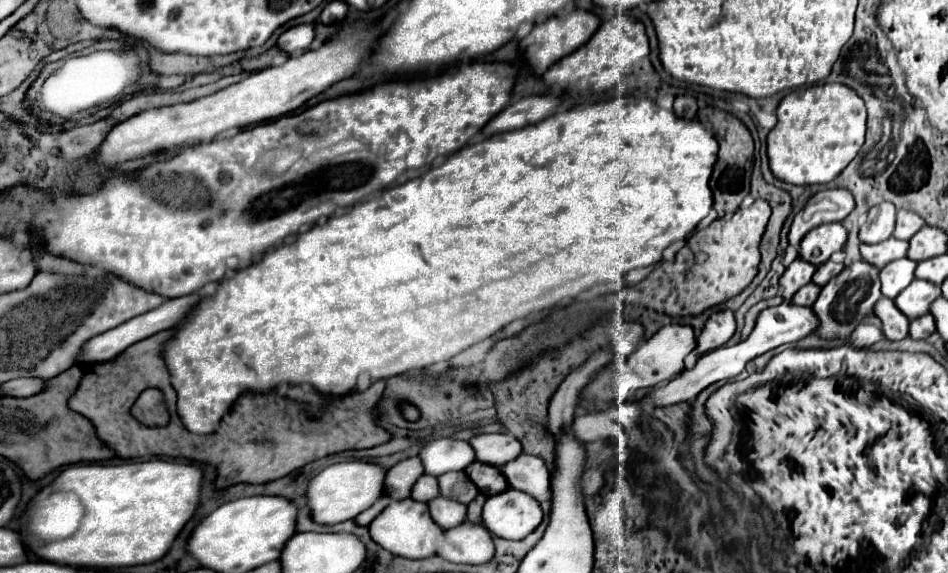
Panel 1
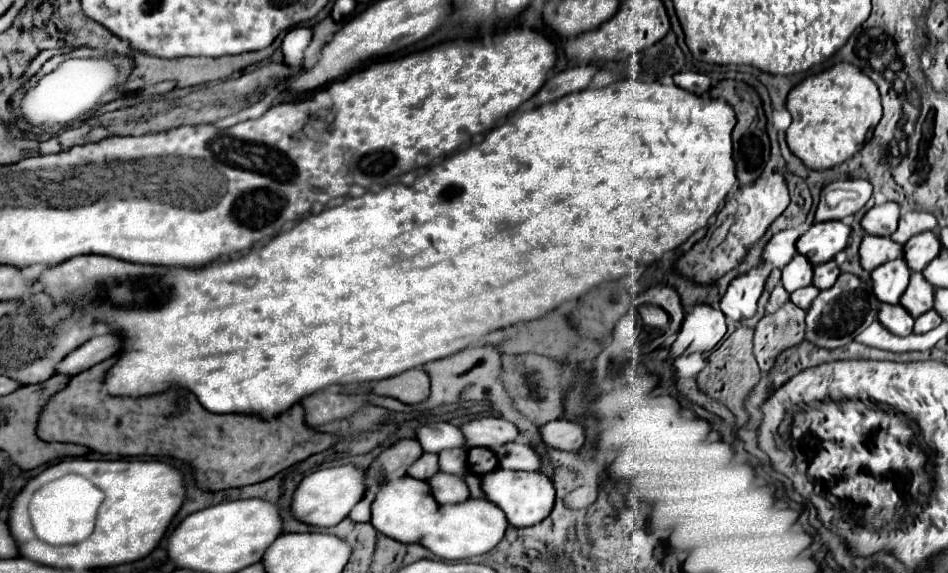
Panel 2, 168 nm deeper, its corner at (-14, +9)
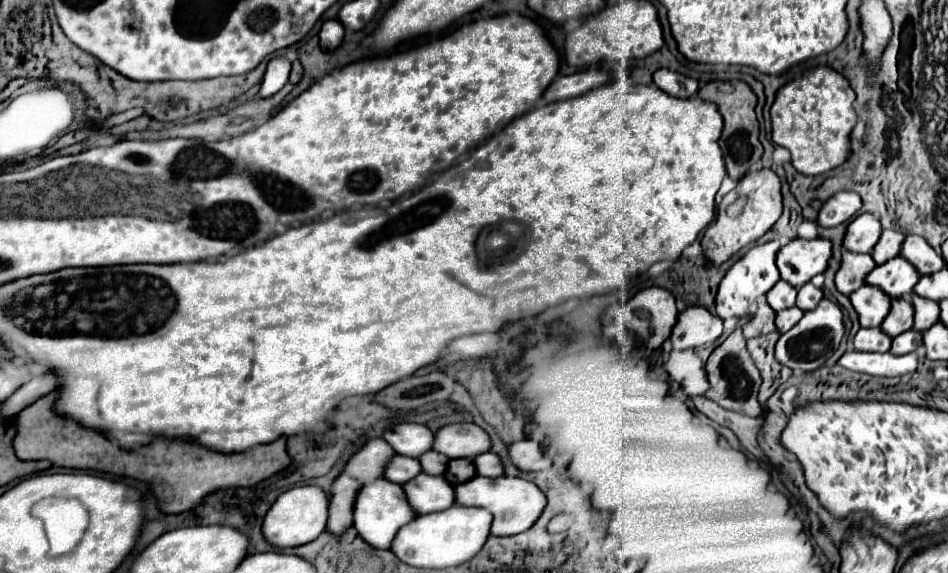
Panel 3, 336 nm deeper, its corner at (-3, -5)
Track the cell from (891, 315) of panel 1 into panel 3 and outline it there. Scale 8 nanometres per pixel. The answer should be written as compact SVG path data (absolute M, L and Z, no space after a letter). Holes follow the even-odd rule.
M862 328L854 338L854 348L860 352L888 352L892 338L880 328Z

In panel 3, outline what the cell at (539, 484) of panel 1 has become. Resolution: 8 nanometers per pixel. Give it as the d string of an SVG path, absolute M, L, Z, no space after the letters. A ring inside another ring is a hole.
M484 452L484 454L476 456L474 466L476 466L476 474L478 474L478 476L486 476L486 478L504 476L502 460L500 460L500 456L494 454L494 452ZM488 474L492 474L492 476L488 476Z

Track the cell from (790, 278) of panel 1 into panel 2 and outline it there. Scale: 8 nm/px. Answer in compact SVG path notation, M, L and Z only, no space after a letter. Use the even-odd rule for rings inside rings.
M797 254L785 268L783 268L783 276L781 282L785 286L785 290L791 294L797 288L805 288L809 286L813 280L813 266L809 264L807 258L803 258L801 254Z

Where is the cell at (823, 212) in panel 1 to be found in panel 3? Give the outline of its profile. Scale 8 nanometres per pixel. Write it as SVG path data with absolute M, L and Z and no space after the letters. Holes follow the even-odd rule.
M836 192L828 198L818 212L817 223L822 228L838 226L850 220L862 208L862 200L856 192Z

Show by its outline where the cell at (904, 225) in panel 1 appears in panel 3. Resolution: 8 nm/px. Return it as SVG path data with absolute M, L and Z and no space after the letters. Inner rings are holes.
M884 230L880 236L880 242L874 246L874 252L872 252L872 258L876 258L876 264L884 264L890 258L900 256L904 240L906 240L906 234L902 234L902 232Z

